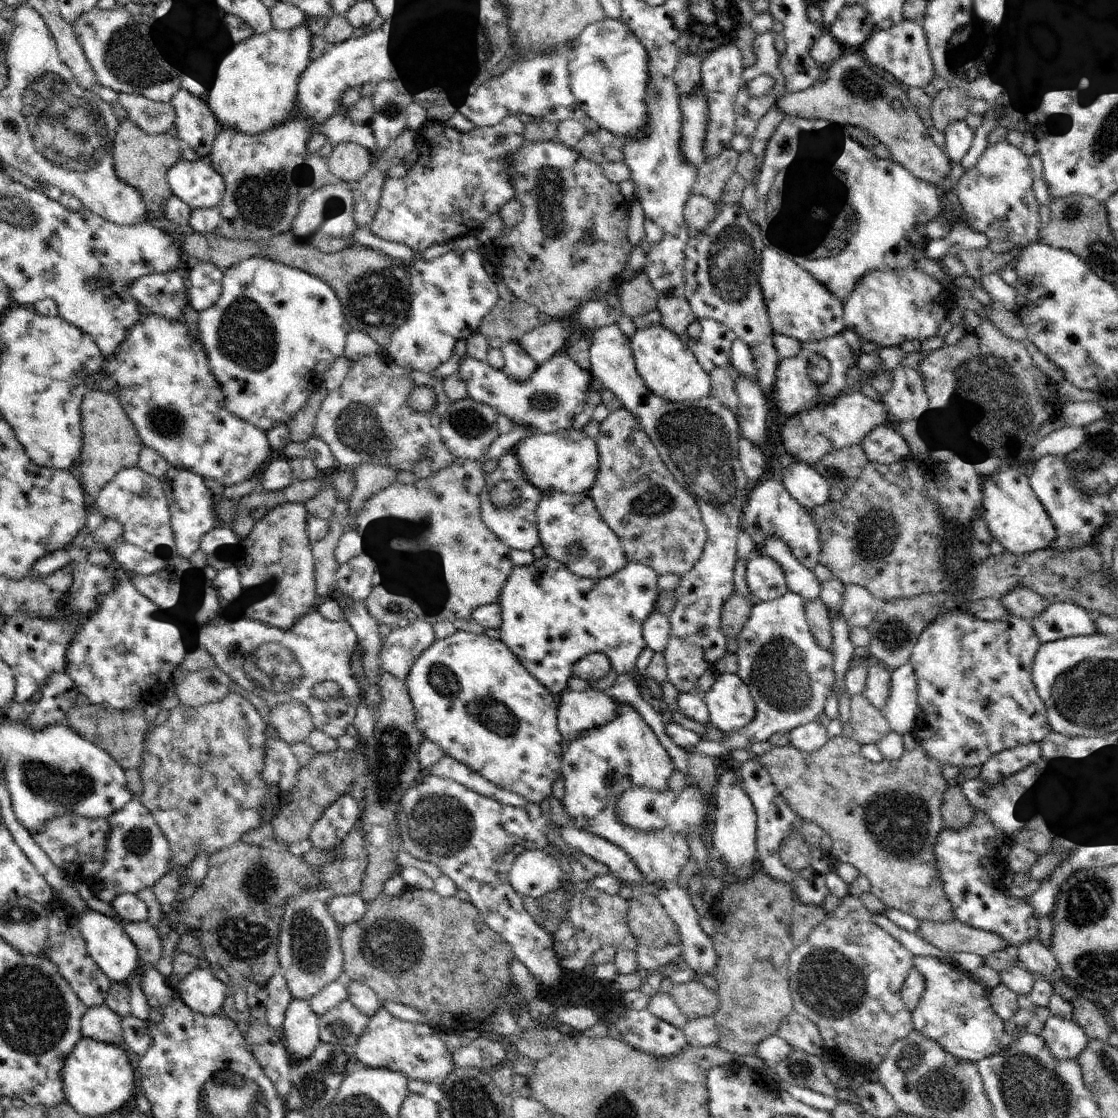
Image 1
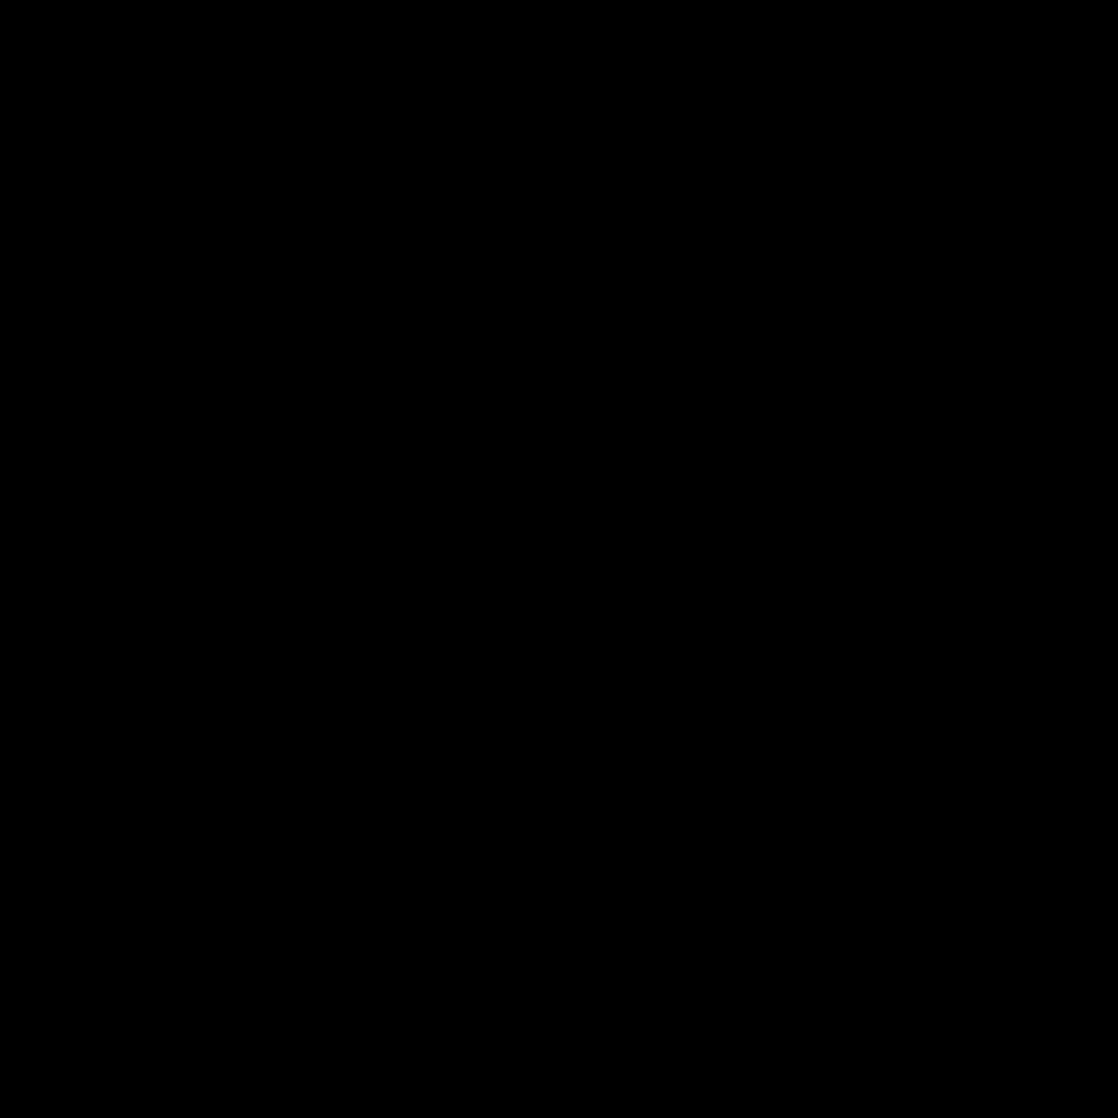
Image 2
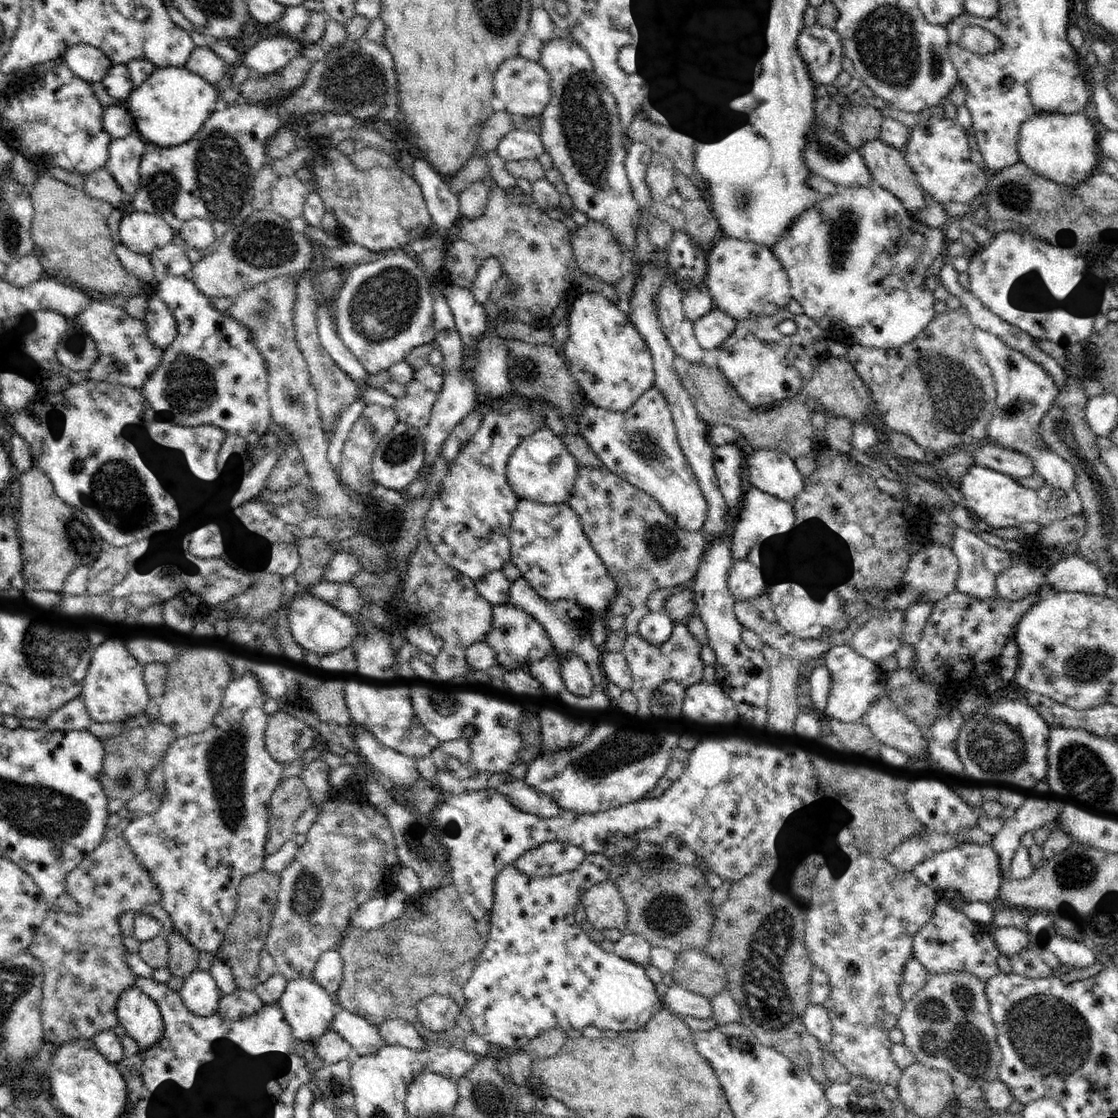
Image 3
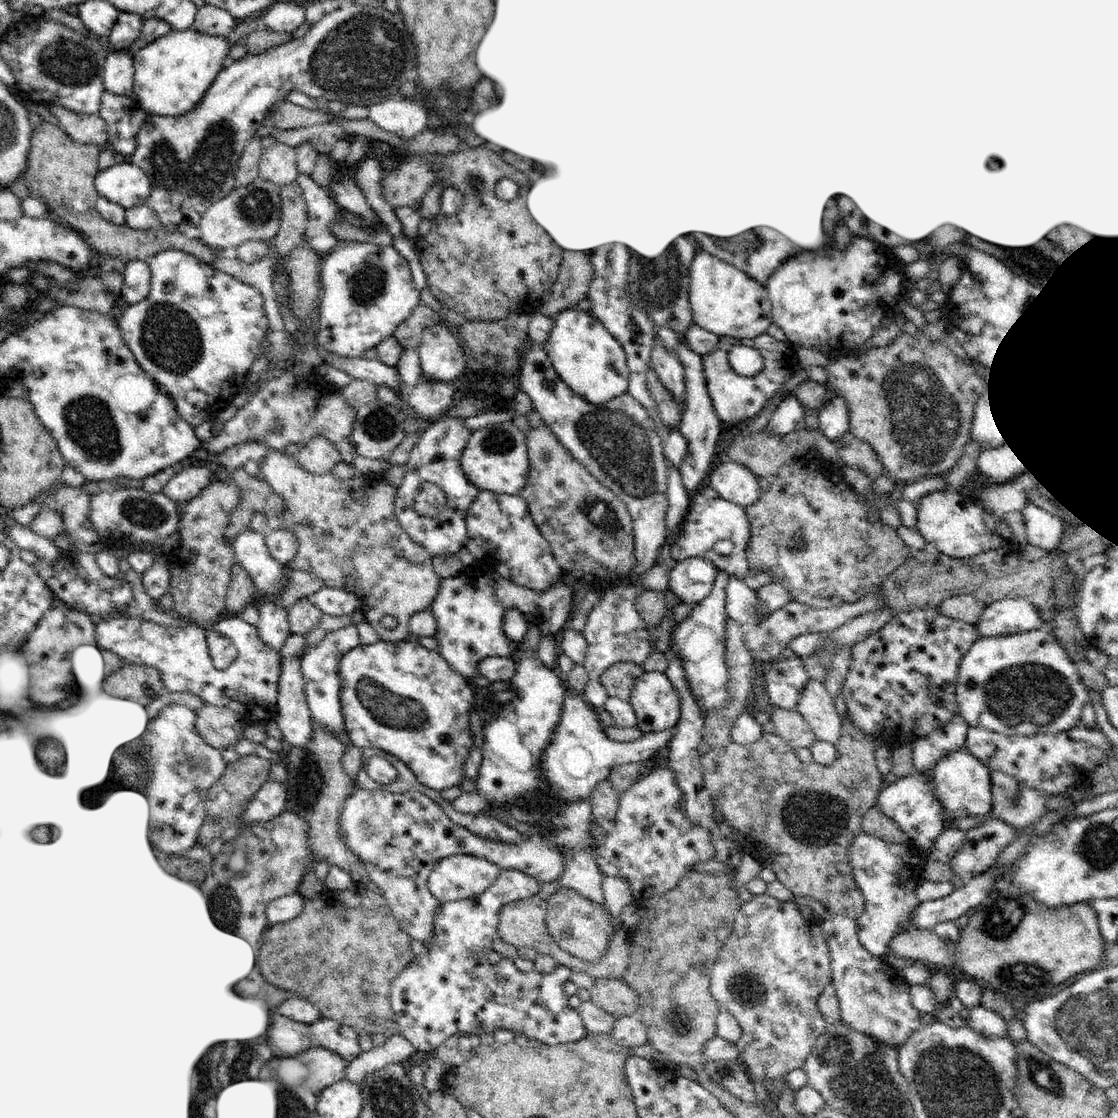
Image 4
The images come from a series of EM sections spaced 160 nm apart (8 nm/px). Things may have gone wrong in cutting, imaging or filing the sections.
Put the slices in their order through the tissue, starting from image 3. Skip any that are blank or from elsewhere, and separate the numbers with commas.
3, 4, 1

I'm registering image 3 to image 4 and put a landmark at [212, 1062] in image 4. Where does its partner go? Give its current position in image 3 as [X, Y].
[306, 1081]

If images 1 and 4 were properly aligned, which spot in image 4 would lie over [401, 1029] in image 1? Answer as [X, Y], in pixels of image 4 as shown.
[324, 1031]

